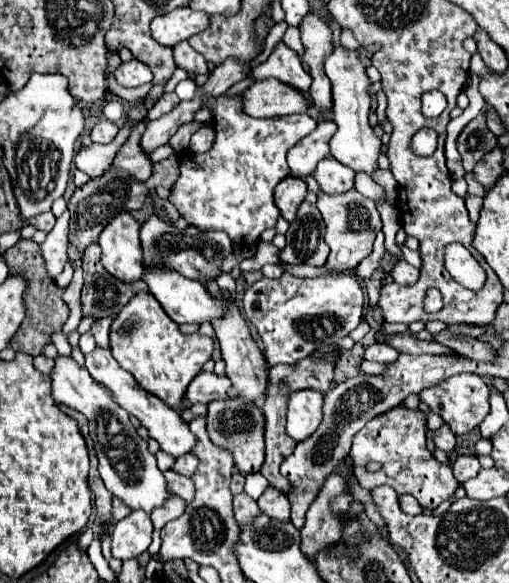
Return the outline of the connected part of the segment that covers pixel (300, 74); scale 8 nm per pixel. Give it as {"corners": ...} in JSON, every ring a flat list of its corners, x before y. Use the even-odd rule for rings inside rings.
{"corners":[[279,42,269,54,269,58,263,64,253,68,248,78,261,80,271,76,303,92,307,92,311,84,311,76,301,66,301,56,295,50,291,50,285,42]]}

